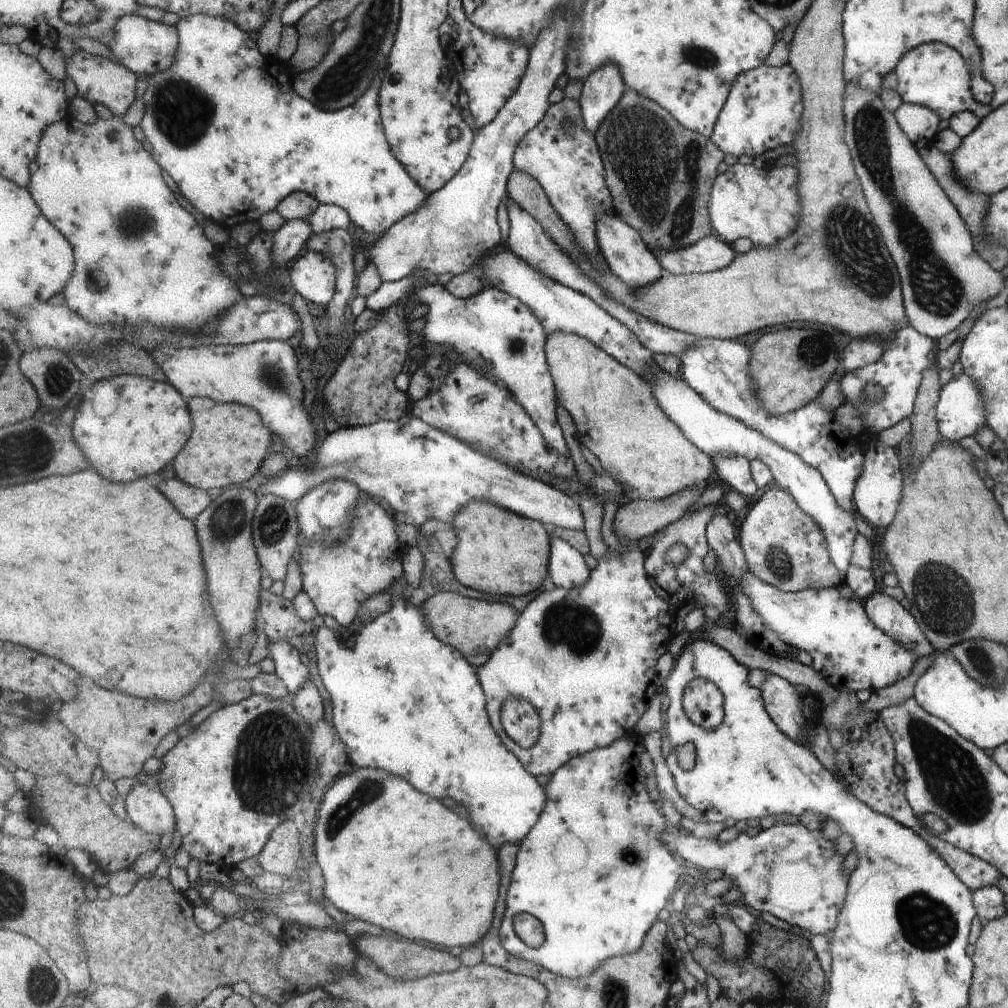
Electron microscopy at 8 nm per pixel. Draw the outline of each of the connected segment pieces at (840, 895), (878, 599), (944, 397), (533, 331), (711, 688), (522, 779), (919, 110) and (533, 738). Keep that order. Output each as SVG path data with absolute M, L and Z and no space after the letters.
M802 823L789 825L774 825L762 829L758 835L749 836L740 833L732 841L721 841L717 836L699 839L696 835L690 837L681 829L668 830L664 835L672 852L678 853L685 860L694 863L703 873L710 869L718 869L723 877L730 878L733 886L740 888L743 896L742 904L756 910L756 912L770 912L772 916L788 922L790 926L798 926L812 935L825 935L837 927L837 916L843 908L849 875L842 873L842 856L834 849L834 841L828 841L821 830L809 830Z
M874 591L862 603L870 622L893 641L910 647L918 658L934 652L932 643L920 630L910 611L898 601L886 593Z
M966 373L941 388L935 417L942 438L954 442L974 436L985 425L981 391Z
M446 285L428 286L411 290L421 303L428 306L427 323L423 328L426 340L451 344L454 350L474 367L485 370L500 383L507 385L515 397L526 407L534 422L543 430L549 445L564 456L572 457L563 426L558 417L559 390L551 371L547 353L549 332L532 307L519 298L488 286L467 298L454 296Z
M696 678L686 689L684 697L686 712L704 730L716 730L724 720L724 699L720 689L705 678Z
M407 579L393 586L392 589L386 591L393 596L393 609L376 619L373 623L365 625L364 630L358 637L354 637L354 646L346 645L346 642L340 639L339 634L334 633L332 628L320 624L320 632L317 638L318 644L318 667L321 672L321 677L331 692L333 703L335 706L334 728L339 732L341 739L348 744L352 760L362 766L362 768L384 769L400 778L408 778L418 790L424 790L426 794L432 794L432 798L454 798L460 804L464 804L474 820L476 826L480 826L480 830L484 830L484 834L488 834L488 840L496 846L502 848L510 842L523 842L525 838L536 828L540 822L540 816L546 808L546 804L550 802L550 796L546 786L542 786L538 782L536 775L524 766L524 763L514 754L504 742L504 739L499 735L495 726L491 721L491 714L487 709L487 694L483 687L483 682L480 682L479 672L468 659L464 656L461 650L445 643L434 632L431 627L431 620L427 617L426 611L423 608L417 608L410 603L407 592Z
M902 103L893 112L898 126L918 149L933 146L941 118L930 108L914 103Z
M510 699L504 705L503 721L507 733L520 747L531 749L539 743L543 720L536 705L522 699Z

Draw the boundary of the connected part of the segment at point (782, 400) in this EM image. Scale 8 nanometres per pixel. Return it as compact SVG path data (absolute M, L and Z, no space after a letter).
M782 328L776 332L766 332L755 342L751 349L751 377L757 386L759 399L773 415L781 415L818 398L827 382L838 370L838 357L834 352L828 356L828 364L806 362L800 354L800 344L806 336L812 336L812 330L802 328Z

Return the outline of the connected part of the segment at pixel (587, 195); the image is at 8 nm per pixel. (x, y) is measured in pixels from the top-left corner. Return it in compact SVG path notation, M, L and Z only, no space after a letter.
M566 98L561 103L551 103L547 117L523 138L519 148L516 149L515 163L518 171L524 171L532 175L547 190L552 204L573 230L577 243L593 260L593 263L601 271L609 271L611 268L603 254L602 247L599 245L598 222L604 213L616 213L615 198L607 183L607 166L599 142L586 126L580 100Z

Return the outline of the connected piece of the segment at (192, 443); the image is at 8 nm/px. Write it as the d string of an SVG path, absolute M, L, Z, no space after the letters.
M194 397L188 400L195 420L195 432L183 452L172 463L176 476L193 487L214 490L236 486L240 482L252 480L260 474L264 461L270 452L270 444L274 440L273 430L264 422L259 410L240 403L219 403L208 397Z

